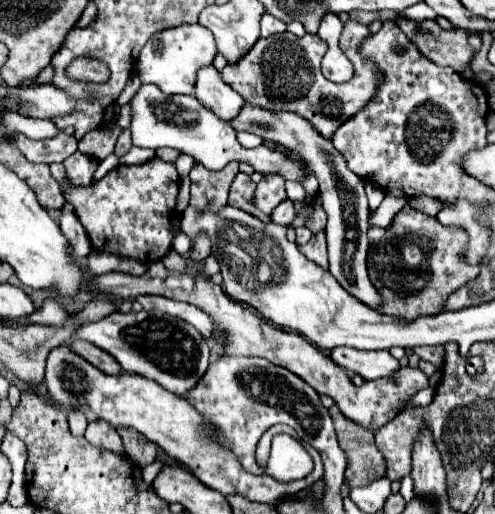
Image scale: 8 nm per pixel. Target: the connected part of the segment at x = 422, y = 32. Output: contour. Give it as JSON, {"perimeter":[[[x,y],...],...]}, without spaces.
{"perimeter":[[[402,16],[396,18],[396,24],[418,46],[418,50],[438,66],[450,66],[458,72],[470,68],[474,48],[468,44],[466,30],[442,30],[436,20],[414,22]]]}

